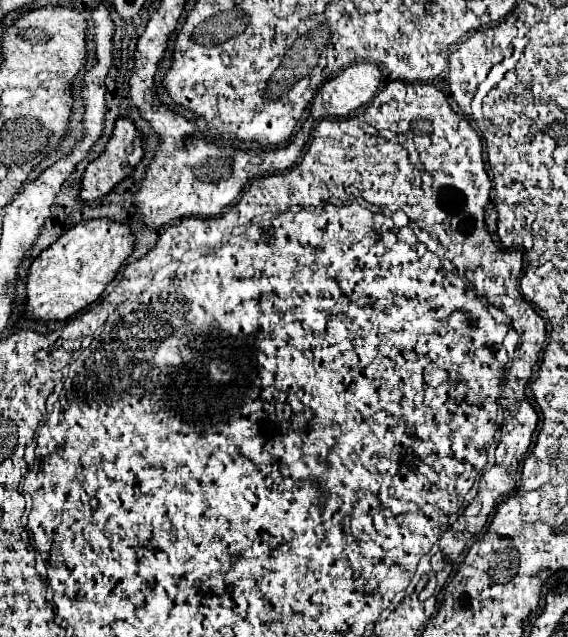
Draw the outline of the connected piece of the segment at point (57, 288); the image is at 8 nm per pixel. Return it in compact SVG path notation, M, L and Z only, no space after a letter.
M87 219L67 229L31 265L27 277L25 317L41 321L61 321L95 303L107 283L115 279L121 265L135 247L129 221Z

